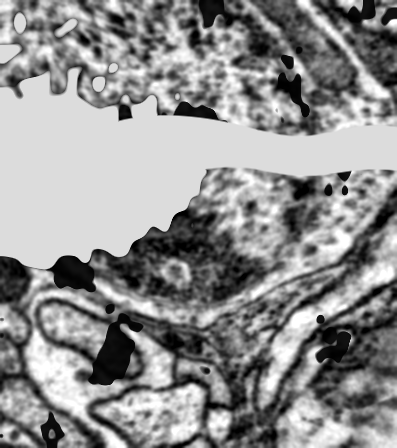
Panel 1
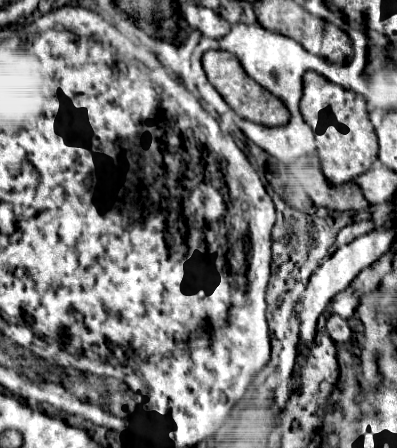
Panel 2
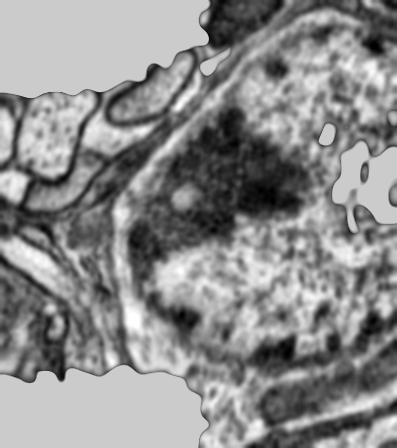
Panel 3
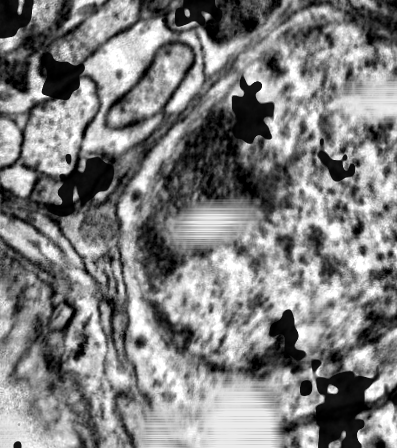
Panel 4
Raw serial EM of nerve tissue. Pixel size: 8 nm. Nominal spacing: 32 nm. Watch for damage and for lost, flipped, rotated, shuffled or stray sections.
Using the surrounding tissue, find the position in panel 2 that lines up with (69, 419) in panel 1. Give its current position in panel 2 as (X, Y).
(309, 51)

